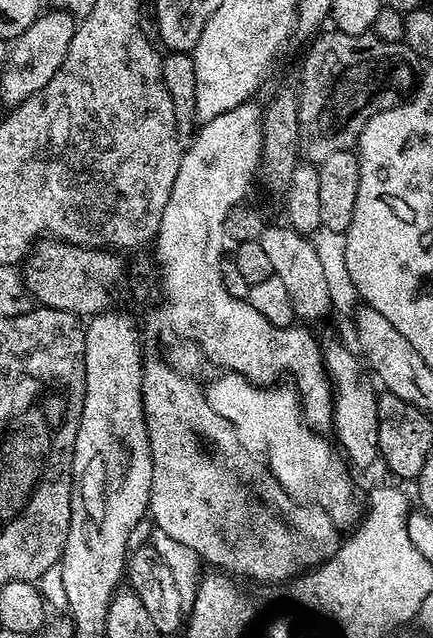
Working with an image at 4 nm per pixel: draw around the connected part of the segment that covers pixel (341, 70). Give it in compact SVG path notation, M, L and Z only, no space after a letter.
M322 31L309 42L310 50L302 61L302 89L298 95L298 135L300 149L305 160L320 163L336 151L351 151L357 146L364 123L372 119L381 109L390 109L404 100L415 88L416 58L404 43L384 43L375 33L348 35L337 31Z

